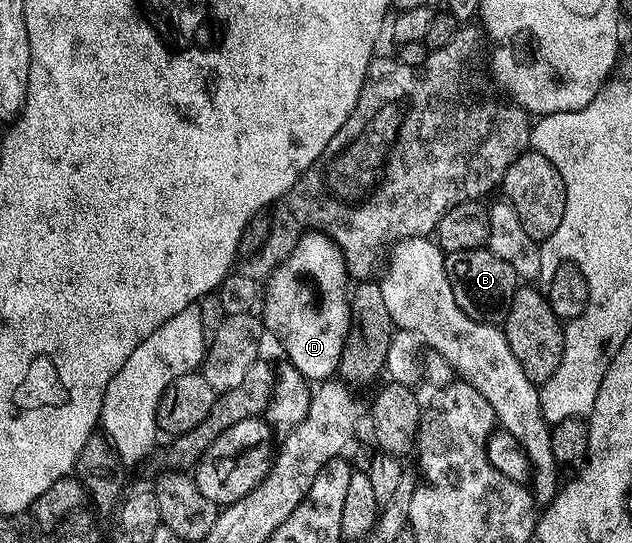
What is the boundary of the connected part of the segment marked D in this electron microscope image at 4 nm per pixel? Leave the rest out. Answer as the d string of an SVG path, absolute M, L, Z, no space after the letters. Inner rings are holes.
M313 231L304 233L297 246L293 246L293 254L265 281L261 308L261 319L266 331L279 339L287 355L286 363L292 364L308 382L327 382L338 373L341 350L351 325L349 277L343 255L327 236Z

